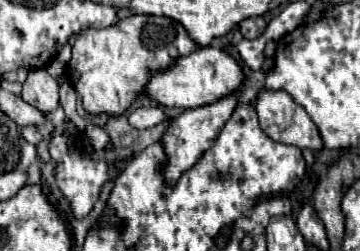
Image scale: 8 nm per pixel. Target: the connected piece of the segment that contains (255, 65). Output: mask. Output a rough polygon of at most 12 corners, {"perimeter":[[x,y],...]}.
{"perimeter":[[261,40],[237,44],[241,60],[255,71],[265,62]]}

